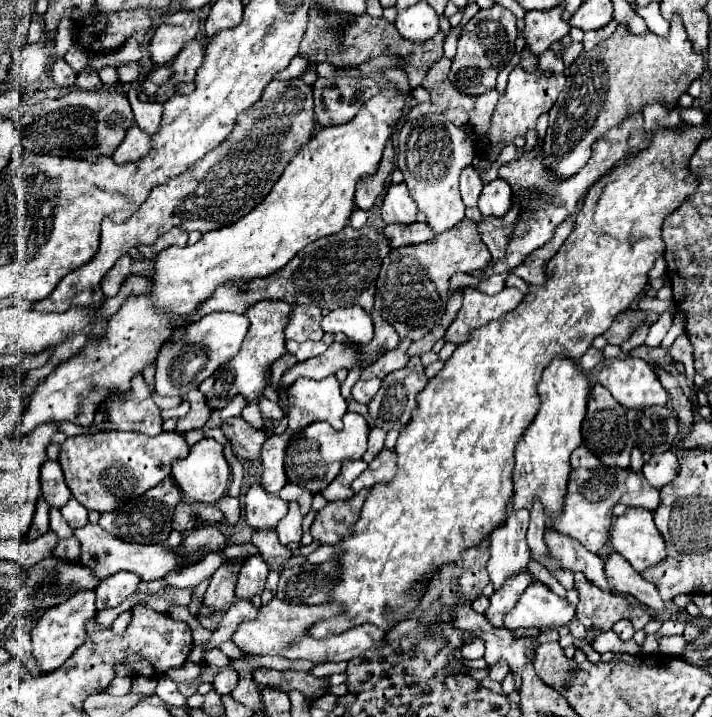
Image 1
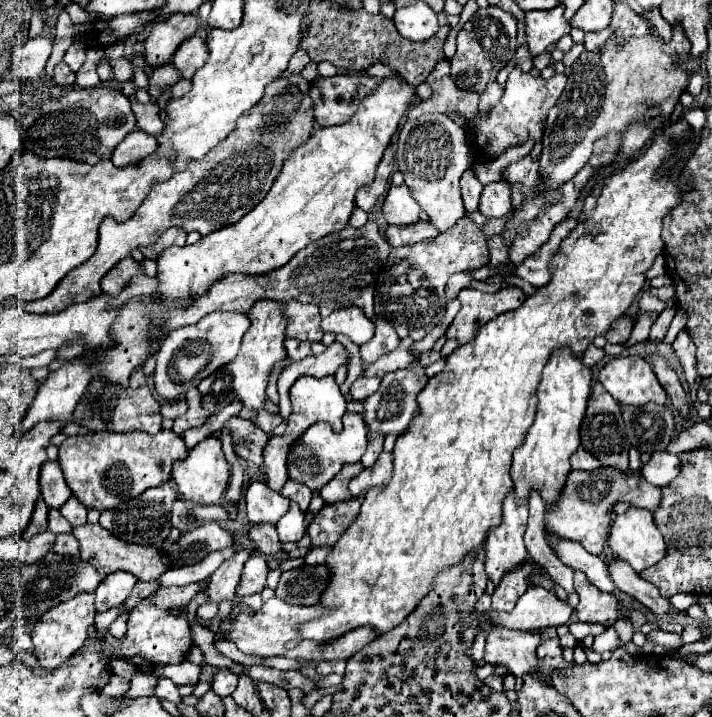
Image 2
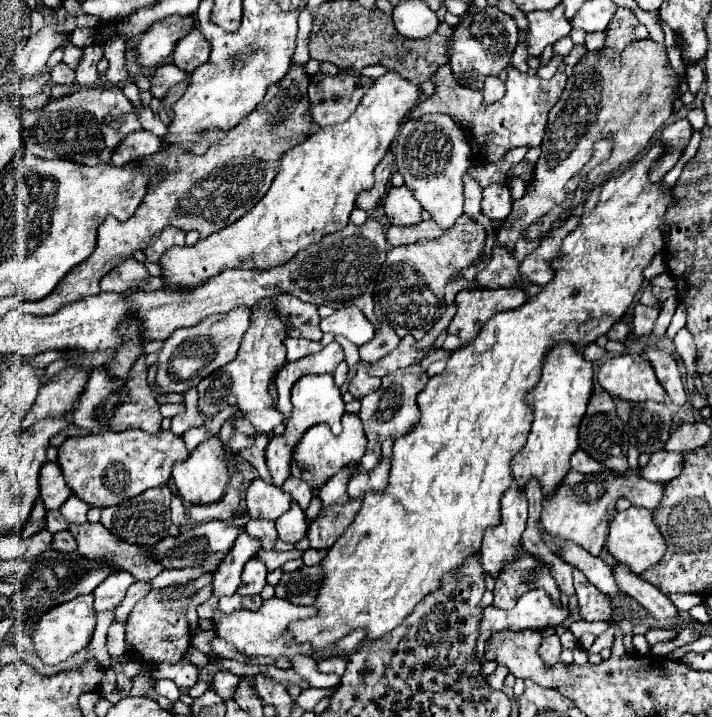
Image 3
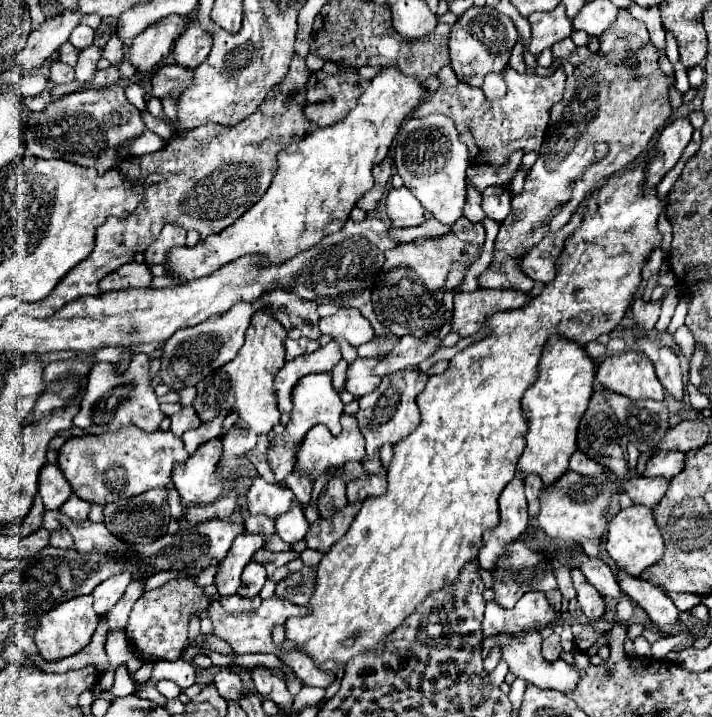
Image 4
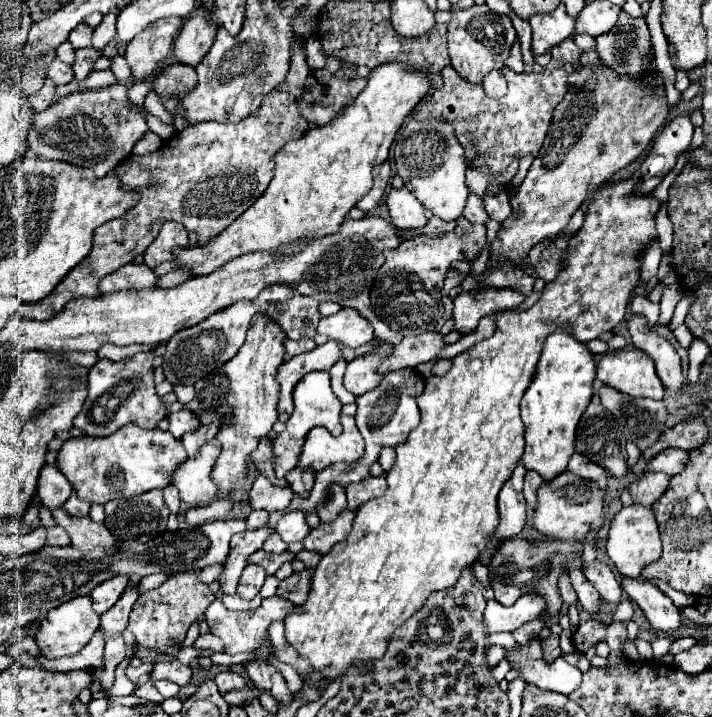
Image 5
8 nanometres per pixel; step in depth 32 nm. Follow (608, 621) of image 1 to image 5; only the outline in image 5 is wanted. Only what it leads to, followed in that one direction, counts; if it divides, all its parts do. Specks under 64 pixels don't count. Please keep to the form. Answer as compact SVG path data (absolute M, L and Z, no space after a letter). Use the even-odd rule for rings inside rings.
M580 568L570 570L570 580L572 580L572 586L574 586L576 594L578 594L580 606L588 614L598 614L598 610L600 610L600 596L598 596L596 588L592 584L588 584L586 576L582 574L582 570Z

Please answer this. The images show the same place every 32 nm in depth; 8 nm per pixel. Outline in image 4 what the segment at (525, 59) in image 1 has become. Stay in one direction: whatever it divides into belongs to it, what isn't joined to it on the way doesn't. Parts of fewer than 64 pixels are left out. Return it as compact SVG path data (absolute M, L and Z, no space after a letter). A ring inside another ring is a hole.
M518 42L512 56L510 56L510 68L518 70L518 72L526 72L526 64L524 64L524 44Z

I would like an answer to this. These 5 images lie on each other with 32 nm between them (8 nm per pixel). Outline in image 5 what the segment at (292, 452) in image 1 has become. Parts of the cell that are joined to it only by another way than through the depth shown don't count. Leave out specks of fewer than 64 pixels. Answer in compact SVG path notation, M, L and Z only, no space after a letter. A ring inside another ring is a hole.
M342 416L342 434L332 436L326 428L316 426L308 432L298 460L298 468L312 468L314 472L324 470L336 462L356 462L364 454L364 440L356 428L352 416Z

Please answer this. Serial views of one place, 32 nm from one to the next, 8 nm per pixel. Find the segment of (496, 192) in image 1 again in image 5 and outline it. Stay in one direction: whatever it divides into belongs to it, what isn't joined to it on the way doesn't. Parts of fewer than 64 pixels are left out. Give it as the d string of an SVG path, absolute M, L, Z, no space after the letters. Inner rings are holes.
M484 192L484 196L482 196L482 200L484 200L484 210L486 210L486 214L492 218L492 220L496 220L496 222L502 222L502 220L506 220L508 216L510 216L510 196L508 196L508 192L500 192L500 194L488 194L488 192Z

